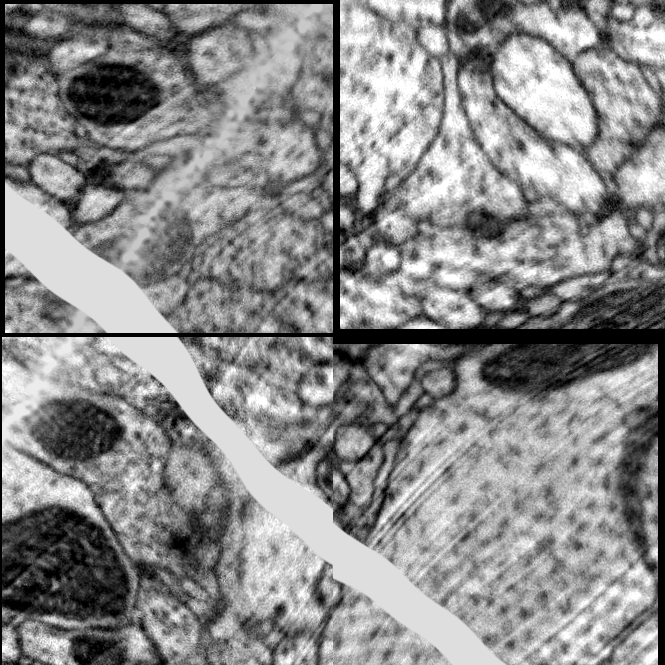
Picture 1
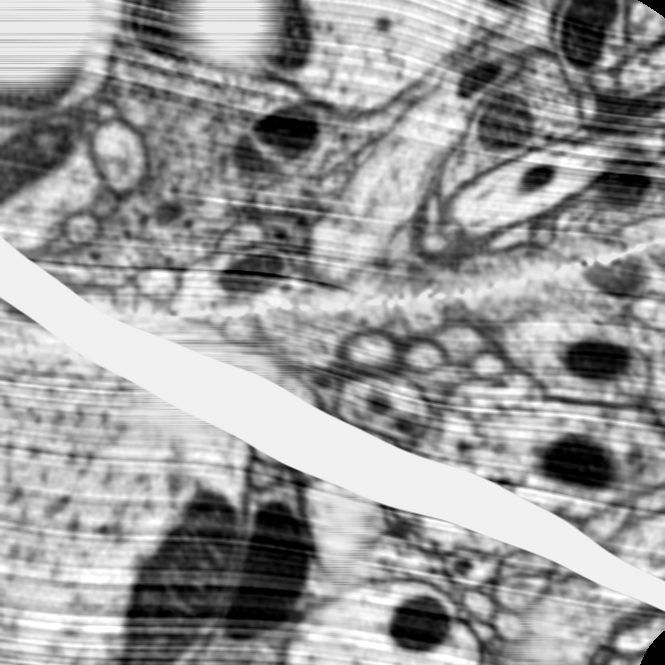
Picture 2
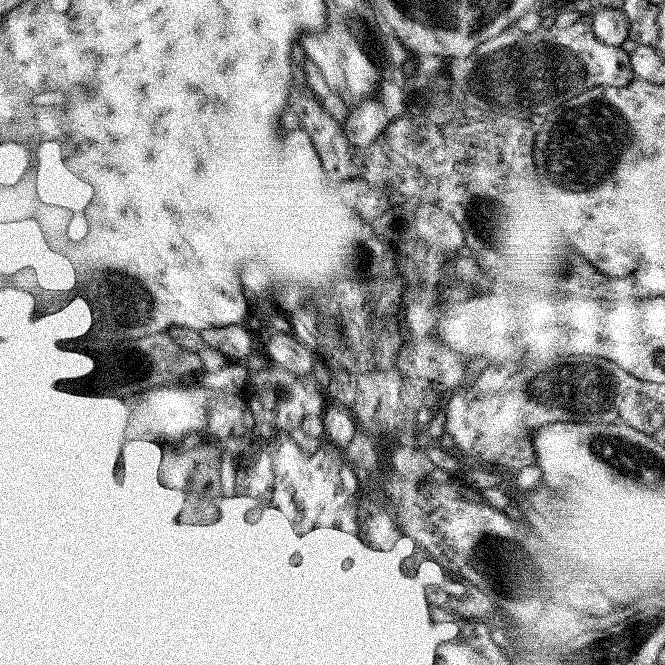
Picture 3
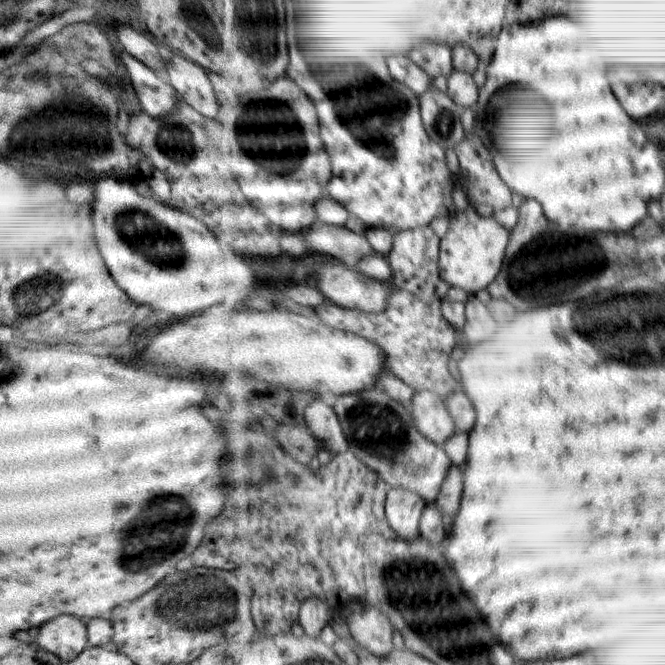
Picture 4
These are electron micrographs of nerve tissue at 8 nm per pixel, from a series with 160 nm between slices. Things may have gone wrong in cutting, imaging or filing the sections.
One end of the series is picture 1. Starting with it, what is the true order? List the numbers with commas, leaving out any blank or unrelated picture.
1, 3, 2, 4

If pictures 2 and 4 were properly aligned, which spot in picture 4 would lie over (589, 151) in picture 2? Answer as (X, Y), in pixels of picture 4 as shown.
(44, 178)

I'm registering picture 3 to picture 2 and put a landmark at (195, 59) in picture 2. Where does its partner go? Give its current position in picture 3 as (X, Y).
(480, 110)

